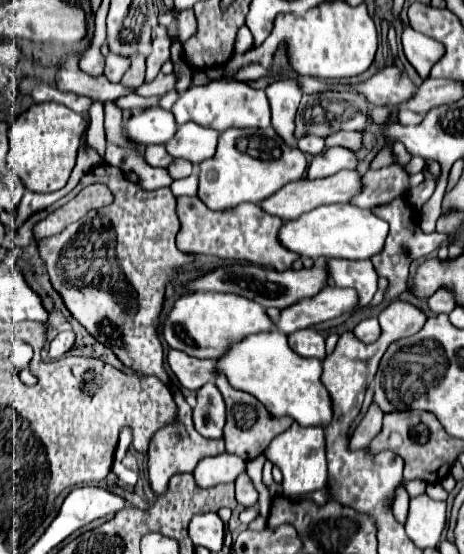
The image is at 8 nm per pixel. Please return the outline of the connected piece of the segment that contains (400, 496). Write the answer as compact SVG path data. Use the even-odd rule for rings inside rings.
M397 489L397 497L395 497L395 503L393 503L393 515L395 519L405 525L405 515L407 515L407 507L409 507L409 495L405 493L405 489Z

